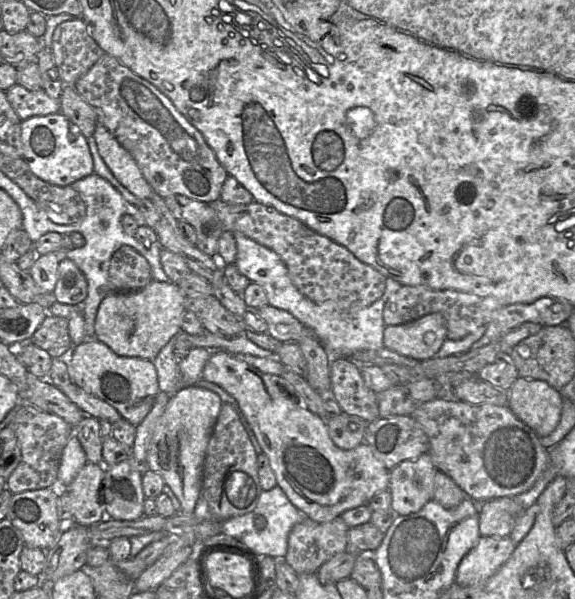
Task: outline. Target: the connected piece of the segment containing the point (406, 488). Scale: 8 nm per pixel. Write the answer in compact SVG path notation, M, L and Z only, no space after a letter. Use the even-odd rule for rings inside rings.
M429 453L406 460L389 471L391 510L400 516L418 512L434 498L437 472Z

